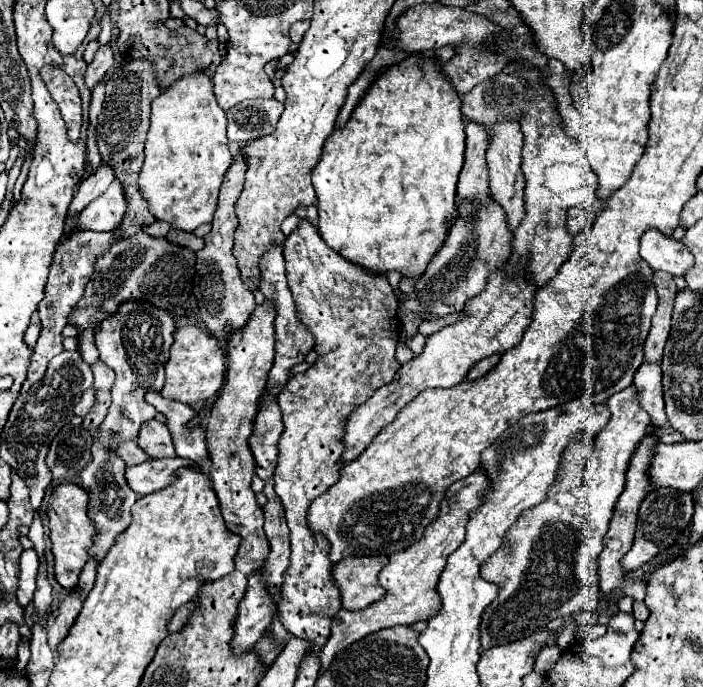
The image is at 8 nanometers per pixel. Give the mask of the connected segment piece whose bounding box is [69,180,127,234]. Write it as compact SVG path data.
M113 180L111 186L105 190L105 194L101 194L99 198L95 198L95 202L91 202L91 206L87 206L87 210L81 210L81 214L77 216L71 232L85 232L85 230L93 230L93 232L111 232L119 226L123 214L125 214L125 196L123 196L123 186Z

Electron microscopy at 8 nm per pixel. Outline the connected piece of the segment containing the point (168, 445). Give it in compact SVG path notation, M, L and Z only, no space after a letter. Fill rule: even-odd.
M147 420L141 426L137 444L151 458L175 458L175 446L171 440L171 432L169 432L167 424L163 424L163 422Z

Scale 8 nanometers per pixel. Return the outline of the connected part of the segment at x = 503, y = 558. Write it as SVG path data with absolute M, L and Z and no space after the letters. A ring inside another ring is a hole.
M635 386L613 394L605 406L611 416L607 426L595 434L593 452L585 452L581 438L571 440L547 500L525 510L509 530L505 538L507 546L483 564L483 576L495 584L499 582L499 596L481 620L483 650L525 638L559 616L569 618L597 608L597 558L603 550L601 540L609 530L613 506L625 490L629 460L639 442L651 434L649 418L637 400Z

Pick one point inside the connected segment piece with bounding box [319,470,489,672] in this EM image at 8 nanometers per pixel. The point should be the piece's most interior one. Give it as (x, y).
(409, 579)

